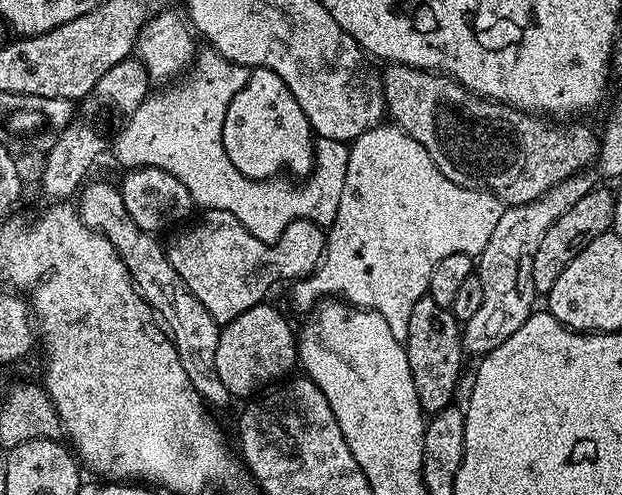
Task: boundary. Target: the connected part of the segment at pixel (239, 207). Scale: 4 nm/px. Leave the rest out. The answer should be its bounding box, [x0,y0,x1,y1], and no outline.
[112,46,350,242]

